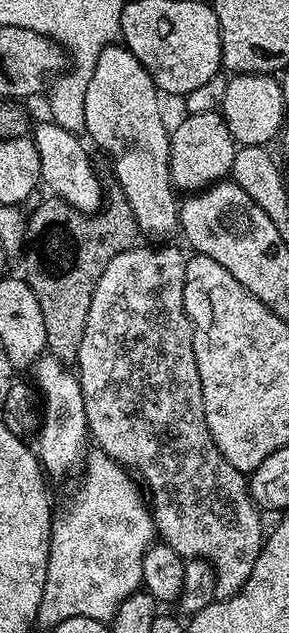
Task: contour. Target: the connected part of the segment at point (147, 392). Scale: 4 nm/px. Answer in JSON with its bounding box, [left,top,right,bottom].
[75,246,267,600]

